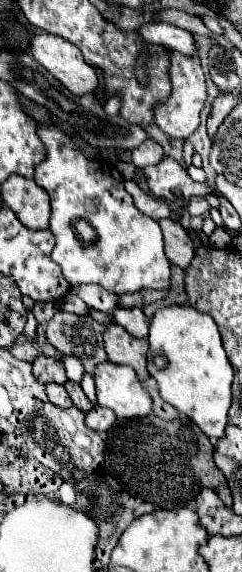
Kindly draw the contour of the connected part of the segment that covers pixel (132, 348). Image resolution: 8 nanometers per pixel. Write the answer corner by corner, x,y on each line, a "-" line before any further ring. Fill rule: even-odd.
109,324
105,330
105,352
111,362
115,364
129,364
133,366
139,380
147,380
149,372
145,368
147,356
147,340
131,336
123,326

